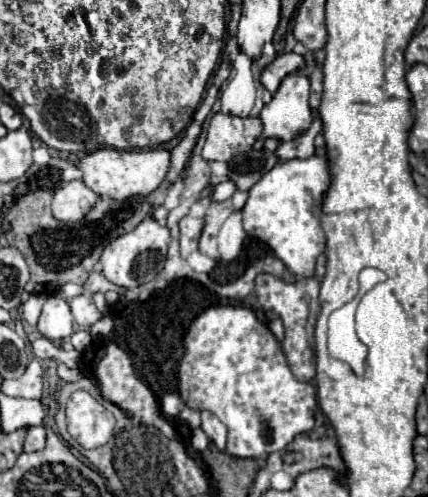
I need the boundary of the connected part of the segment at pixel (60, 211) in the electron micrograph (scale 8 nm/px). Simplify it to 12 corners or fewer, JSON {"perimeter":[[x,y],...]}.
{"perimeter":[[71,181],[55,191],[53,215],[79,221],[97,195]]}

